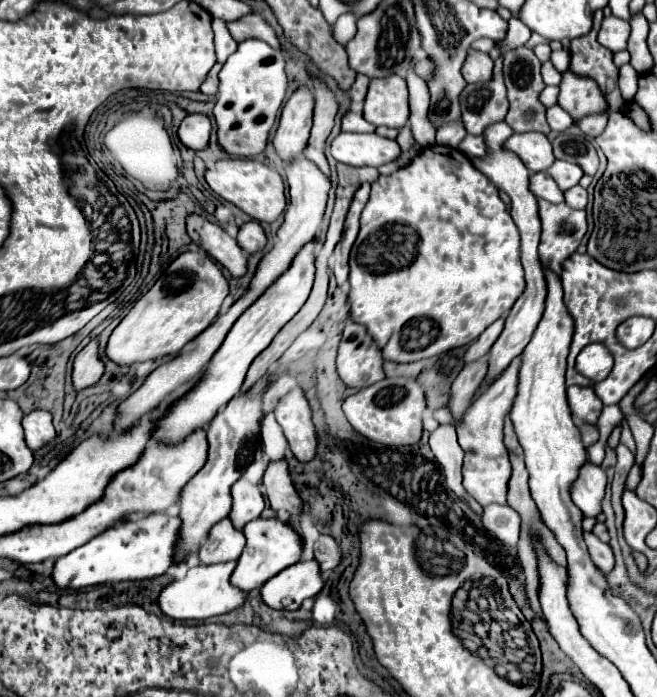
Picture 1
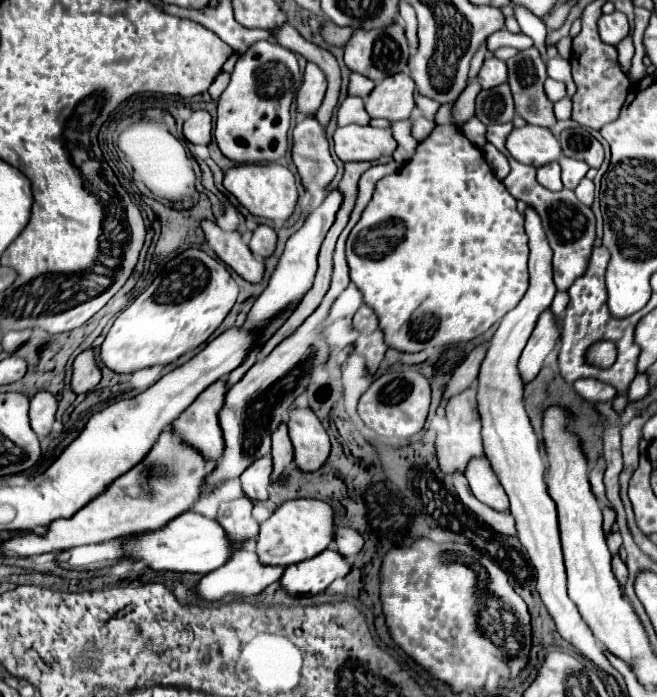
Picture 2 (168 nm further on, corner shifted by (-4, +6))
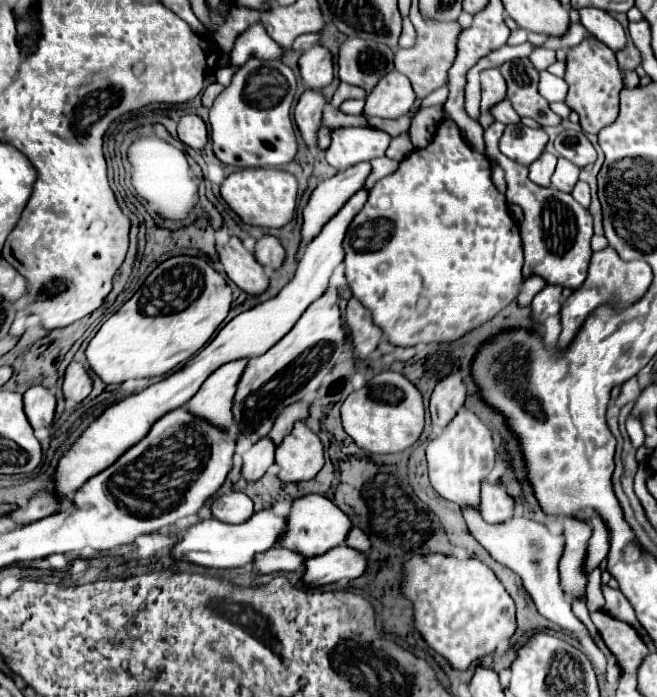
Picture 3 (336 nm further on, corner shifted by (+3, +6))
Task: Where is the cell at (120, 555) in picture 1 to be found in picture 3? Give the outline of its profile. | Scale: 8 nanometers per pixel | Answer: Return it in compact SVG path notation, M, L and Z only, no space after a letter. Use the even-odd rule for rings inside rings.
M257 511L249 521L241 525L227 525L217 519L205 519L189 525L189 529L181 535L181 539L173 545L171 557L175 561L187 561L201 567L211 569L227 569L227 567L243 567L253 561L255 553L261 553L275 545L277 535L285 529L285 519L273 515L271 511Z

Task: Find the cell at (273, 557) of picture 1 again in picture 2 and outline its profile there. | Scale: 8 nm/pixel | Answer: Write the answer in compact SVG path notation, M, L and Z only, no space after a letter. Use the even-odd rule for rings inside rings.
M294 499L278 507L268 521L260 525L256 551L264 565L292 565L316 557L334 537L334 509L318 499Z

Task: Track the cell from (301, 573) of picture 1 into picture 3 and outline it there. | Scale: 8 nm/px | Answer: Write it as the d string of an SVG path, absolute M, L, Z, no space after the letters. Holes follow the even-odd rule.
M345 545L329 549L329 553L305 559L301 581L309 587L321 587L339 579L357 579L365 571L365 555Z

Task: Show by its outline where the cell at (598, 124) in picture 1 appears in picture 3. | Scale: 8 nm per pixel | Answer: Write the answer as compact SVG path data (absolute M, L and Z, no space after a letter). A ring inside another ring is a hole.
M595 37L583 39L567 51L567 69L563 77L569 85L567 105L579 113L579 125L585 133L599 133L619 115L619 91L623 89L615 53Z

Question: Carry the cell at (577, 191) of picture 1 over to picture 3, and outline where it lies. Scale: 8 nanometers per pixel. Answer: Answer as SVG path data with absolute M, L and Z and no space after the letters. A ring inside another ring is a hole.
M579 181L577 185L575 185L575 189L573 189L573 199L577 201L577 203L581 203L583 207L589 207L589 185L585 183L585 181Z

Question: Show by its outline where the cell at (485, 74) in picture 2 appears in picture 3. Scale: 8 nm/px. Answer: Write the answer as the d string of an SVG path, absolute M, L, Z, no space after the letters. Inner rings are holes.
M497 67L485 69L481 73L481 89L483 89L483 99L481 99L479 123L483 129L487 129L493 123L493 117L489 117L489 105L505 99L505 93L507 93L505 79L501 77L501 71Z

